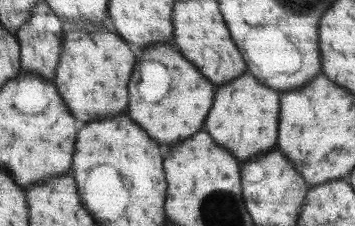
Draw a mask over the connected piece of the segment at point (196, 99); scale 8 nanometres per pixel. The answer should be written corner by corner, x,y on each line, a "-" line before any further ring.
158,43
154,47
148,47
148,49
142,51
140,59
162,63
170,73
172,83
170,83
170,89
166,92
166,95
158,103
154,103
154,105
144,103
136,93
138,71
134,69
127,85
128,103
126,113
129,118
140,129
146,131
148,137
162,148
172,146
172,144
176,144
202,130
204,120
209,112
208,109
210,109
210,103
213,101
215,87
212,87
186,59
182,59
179,53
174,53
170,45
160,45

